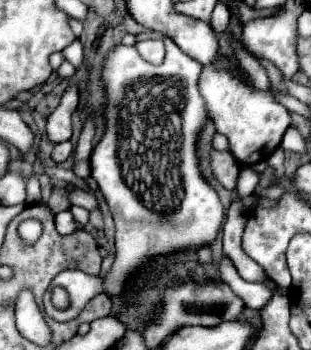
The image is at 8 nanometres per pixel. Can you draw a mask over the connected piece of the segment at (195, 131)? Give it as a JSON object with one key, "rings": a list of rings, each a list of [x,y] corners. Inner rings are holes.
{"rings":[[[148,30],[136,36],[136,40],[150,40],[158,38],[166,46],[166,56],[160,66],[152,66],[150,62],[142,60],[136,46],[114,46],[104,62],[102,62],[102,84],[106,90],[106,108],[104,108],[104,120],[106,130],[92,150],[90,156],[90,174],[98,182],[108,208],[114,216],[116,224],[116,262],[114,270],[108,276],[90,276],[82,270],[62,270],[54,280],[52,286],[44,294],[44,310],[50,318],[58,322],[66,322],[78,316],[84,304],[88,304],[90,298],[94,298],[100,292],[106,292],[110,296],[120,296],[124,290],[126,280],[152,256],[178,252],[182,248],[196,248],[202,244],[210,244],[224,220],[224,208],[220,204],[220,198],[206,182],[200,170],[200,158],[198,158],[198,140],[200,134],[208,122],[208,110],[204,104],[204,98],[198,92],[198,78],[202,72],[202,66],[186,56],[168,36]],[[60,286],[70,296],[70,306],[66,310],[58,310],[52,306],[52,290]]]}

